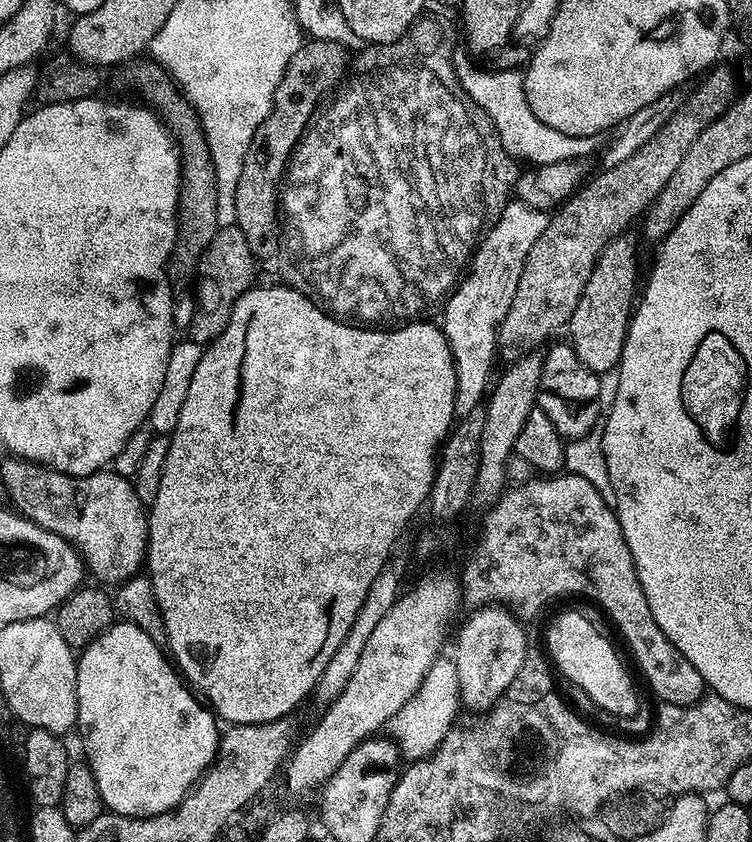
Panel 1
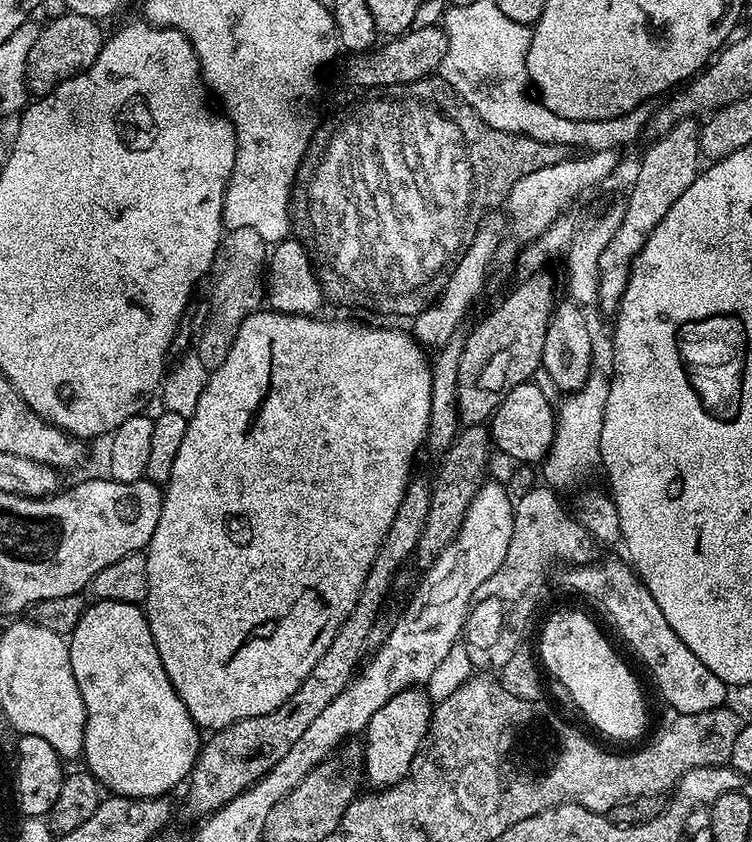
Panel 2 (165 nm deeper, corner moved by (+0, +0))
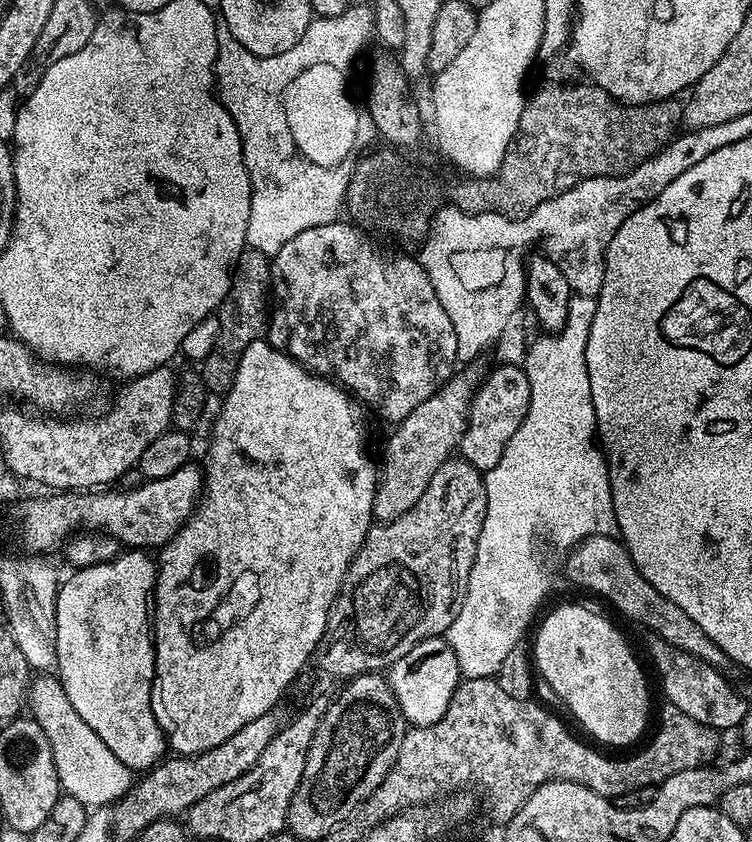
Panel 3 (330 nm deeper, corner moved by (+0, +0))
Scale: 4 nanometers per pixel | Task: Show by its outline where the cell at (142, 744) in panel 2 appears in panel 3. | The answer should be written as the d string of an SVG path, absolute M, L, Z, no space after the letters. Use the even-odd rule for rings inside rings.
M124 550L120 555L115 556L110 562L102 562L75 569L69 580L65 579L56 590L56 666L60 685L66 690L66 698L70 698L70 703L74 710L78 710L78 715L82 717L82 722L110 746L110 751L118 762L122 762L126 767L133 770L148 770L160 763L166 752L166 737L161 721L154 714L152 709L152 698L154 695L154 681L156 679L156 650L154 647L154 632L150 627L150 597L156 587L157 561L152 560L147 551L144 550Z

